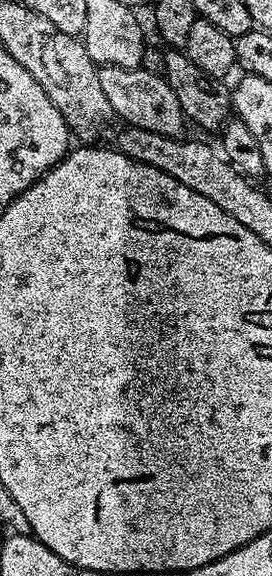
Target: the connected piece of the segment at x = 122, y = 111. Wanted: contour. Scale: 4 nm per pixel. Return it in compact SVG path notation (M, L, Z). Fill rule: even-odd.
M99 67L101 90L109 101L112 112L123 118L129 127L149 129L149 133L161 133L165 137L179 137L184 134L185 116L177 93L167 84L163 75L154 75L142 69L126 71L124 67Z

